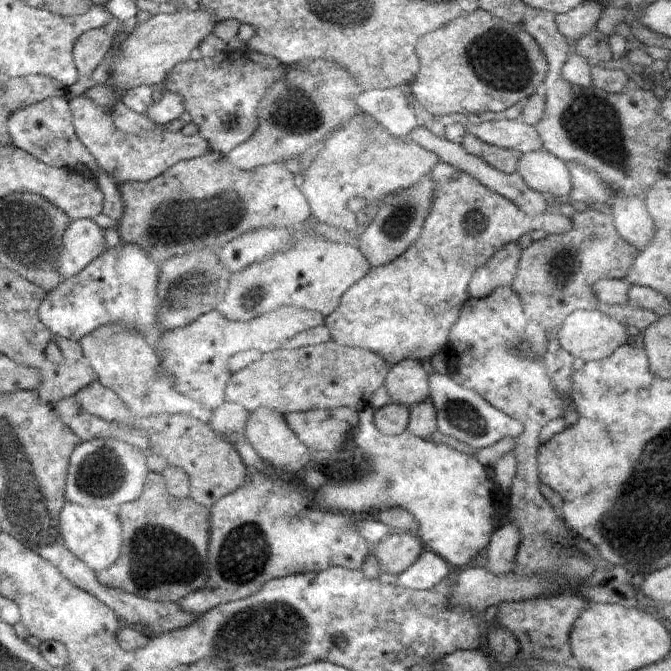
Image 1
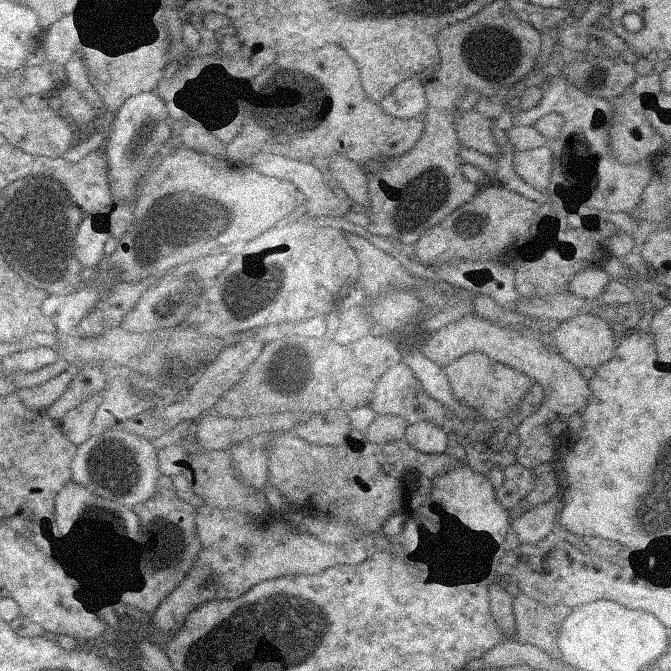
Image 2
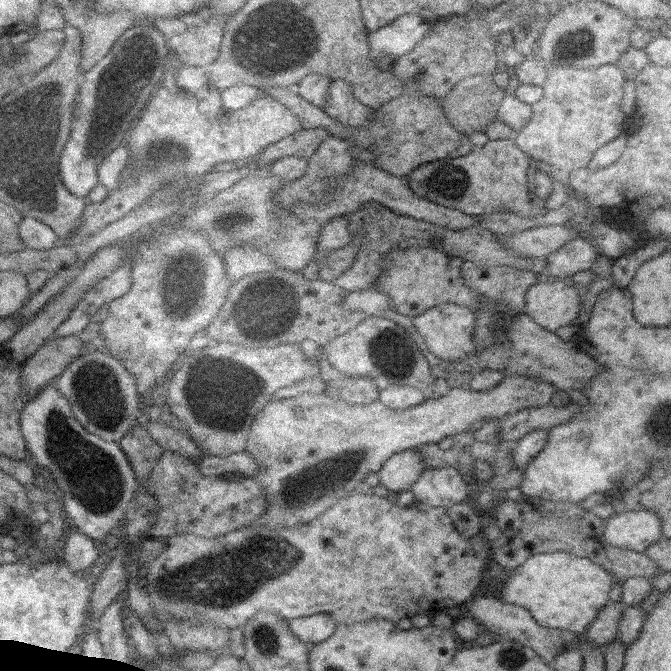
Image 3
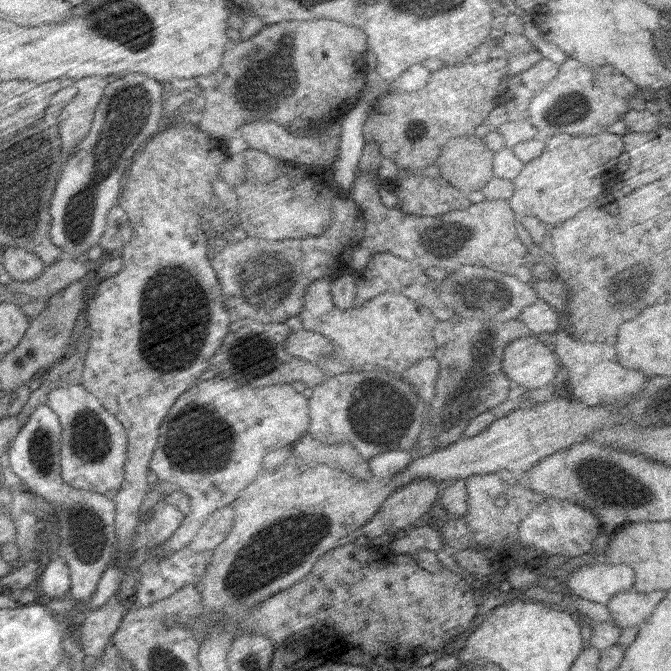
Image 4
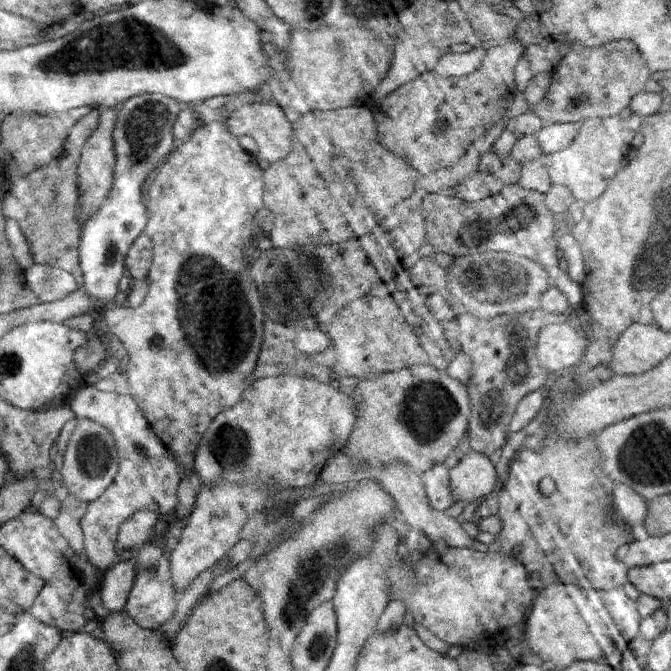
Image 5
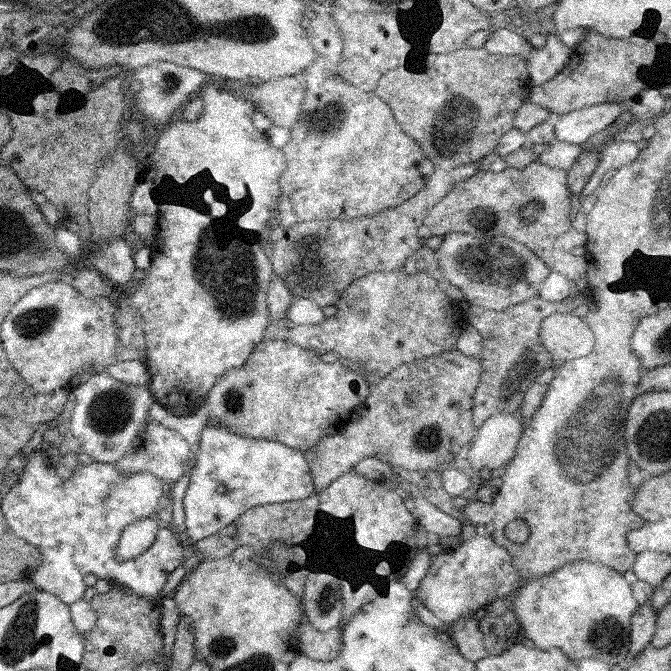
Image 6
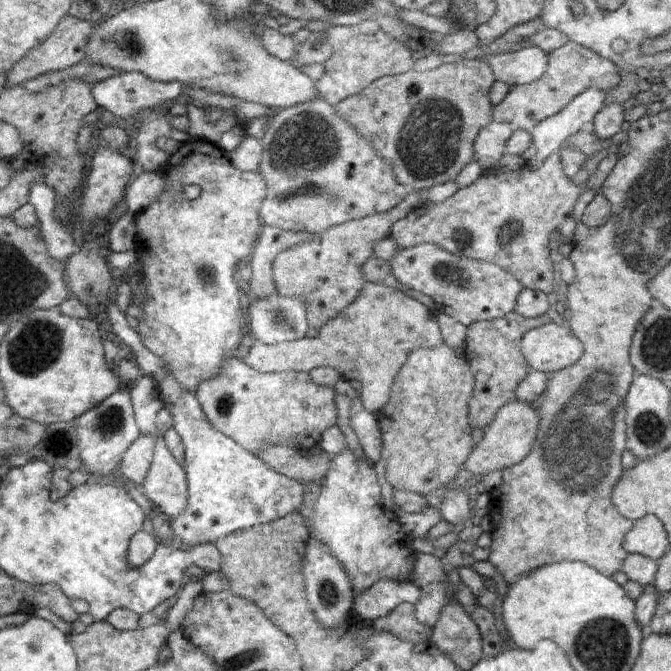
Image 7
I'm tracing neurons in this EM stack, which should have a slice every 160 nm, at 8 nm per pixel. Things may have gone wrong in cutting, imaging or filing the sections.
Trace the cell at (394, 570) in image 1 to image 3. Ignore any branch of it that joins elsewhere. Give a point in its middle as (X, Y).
(400, 473)

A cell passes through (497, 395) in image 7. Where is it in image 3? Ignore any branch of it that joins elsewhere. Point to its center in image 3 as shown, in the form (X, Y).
(504, 290)

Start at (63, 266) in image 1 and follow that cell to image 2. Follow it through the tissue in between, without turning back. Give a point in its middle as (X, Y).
(89, 246)

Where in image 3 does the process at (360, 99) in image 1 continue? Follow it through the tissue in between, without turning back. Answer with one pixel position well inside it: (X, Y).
(402, 36)

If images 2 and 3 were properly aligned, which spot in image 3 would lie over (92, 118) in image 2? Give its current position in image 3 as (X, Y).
(80, 48)

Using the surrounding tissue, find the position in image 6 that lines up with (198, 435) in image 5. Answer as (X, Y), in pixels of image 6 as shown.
(208, 410)

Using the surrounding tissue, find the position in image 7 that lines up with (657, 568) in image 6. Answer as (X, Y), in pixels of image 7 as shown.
(653, 575)

